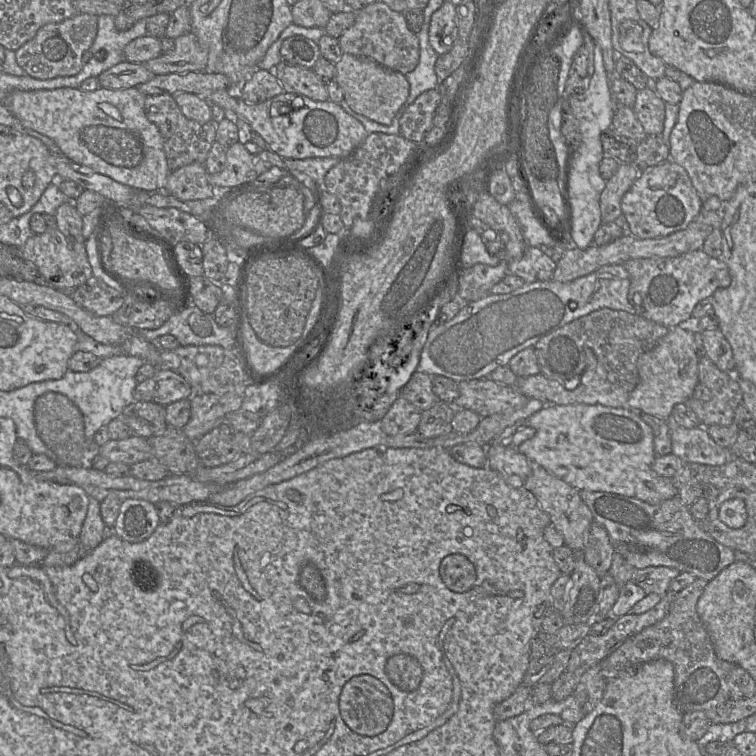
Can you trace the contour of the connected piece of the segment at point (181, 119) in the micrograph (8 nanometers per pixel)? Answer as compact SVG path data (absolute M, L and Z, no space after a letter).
M170 94L147 96L144 111L147 119L158 127L163 138L169 172L191 163L205 163L216 140L216 122L211 120L207 123L199 123L187 118Z

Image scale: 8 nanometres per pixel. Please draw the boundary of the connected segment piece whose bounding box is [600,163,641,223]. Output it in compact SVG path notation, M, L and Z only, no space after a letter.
M634 163L620 164L616 173L606 181L600 196L601 222L615 222L622 214L621 200L640 174Z

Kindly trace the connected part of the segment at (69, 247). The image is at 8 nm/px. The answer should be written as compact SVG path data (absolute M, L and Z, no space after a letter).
M57 227L42 234L32 234L23 249L24 257L33 263L49 285L62 292L71 292L93 276L85 243L68 239Z

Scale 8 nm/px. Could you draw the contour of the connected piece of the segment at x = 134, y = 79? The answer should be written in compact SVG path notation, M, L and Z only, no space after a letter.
M123 61L98 76L102 88L127 89L151 80L155 75L144 63Z

